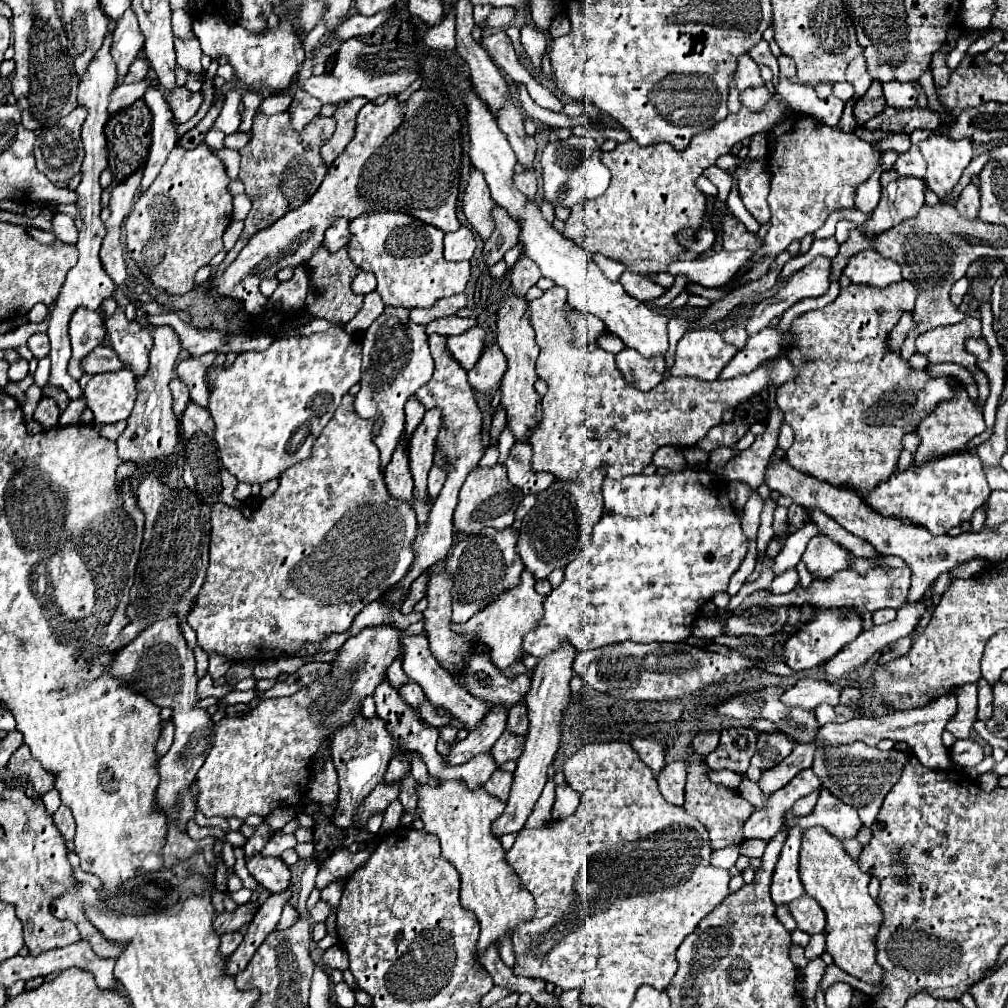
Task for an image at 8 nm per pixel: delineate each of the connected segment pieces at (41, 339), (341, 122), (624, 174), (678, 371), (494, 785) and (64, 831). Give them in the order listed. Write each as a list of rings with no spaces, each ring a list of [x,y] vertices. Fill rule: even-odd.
[[[35,333],[35,335],[27,341],[27,345],[29,345],[29,349],[31,349],[31,353],[33,353],[35,359],[41,359],[41,357],[48,355],[49,341],[45,333]]]
[[[355,97],[347,103],[343,103],[341,107],[337,107],[337,111],[333,113],[333,119],[337,123],[337,129],[335,133],[331,135],[331,139],[321,147],[319,155],[321,159],[325,159],[325,163],[333,163],[337,153],[341,153],[345,149],[345,145],[353,139],[355,135],[355,115],[357,111],[367,103],[367,99],[363,97]]]
[[[775,93],[761,111],[741,107],[737,115],[729,115],[723,123],[719,123],[719,127],[713,127],[713,131],[695,135],[687,151],[675,151],[667,143],[655,143],[651,147],[643,147],[633,139],[619,143],[613,151],[605,151],[601,155],[603,163],[611,171],[609,189],[601,197],[587,199],[587,203],[571,209],[563,235],[591,253],[601,253],[609,259],[631,265],[635,273],[667,271],[667,265],[685,251],[677,243],[675,233],[683,227],[699,229],[707,209],[705,195],[693,181],[703,173],[703,169],[711,167],[719,155],[729,153],[735,143],[755,133],[771,131],[779,121],[793,113],[795,111],[789,103]],[[647,259],[655,263],[637,265]]]
[[[715,329],[685,333],[677,343],[675,365],[671,371],[673,375],[693,375],[703,381],[713,381],[735,353],[737,347],[727,345]]]
[[[497,769],[483,787],[485,787],[487,793],[499,797],[501,801],[507,801],[507,795],[509,795],[509,789],[511,789],[511,781],[513,781],[513,773],[505,773],[505,771]]]
[[[61,805],[55,813],[53,813],[53,821],[55,821],[55,827],[59,829],[59,833],[63,835],[63,839],[69,843],[73,841],[73,835],[75,835],[75,823],[73,823],[73,815],[69,811],[69,807]]]

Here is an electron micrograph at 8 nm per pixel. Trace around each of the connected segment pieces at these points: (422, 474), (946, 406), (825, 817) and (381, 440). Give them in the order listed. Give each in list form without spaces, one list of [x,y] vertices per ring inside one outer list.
[[[427,411],[409,443],[409,471],[415,483],[413,495],[421,501],[427,499],[427,473],[433,465],[433,441],[439,431],[439,423],[439,411]]]
[[[955,385],[953,399],[937,403],[937,407],[917,425],[915,435],[919,437],[919,447],[913,453],[913,465],[921,467],[921,465],[929,463],[931,459],[939,459],[943,455],[965,451],[967,443],[983,431],[985,431],[985,421],[983,421],[981,409],[969,399],[965,387]]]
[[[825,787],[819,789],[817,805],[807,817],[795,819],[792,811],[789,810],[787,815],[785,815],[785,820],[790,827],[799,825],[801,829],[809,829],[813,825],[821,825],[821,827],[825,827],[827,831],[831,831],[839,839],[855,837],[859,827],[861,827],[861,819],[857,815],[857,811],[851,805],[843,803],[841,799],[837,799],[835,795],[831,795],[831,791],[827,791]]]
[[[385,307],[379,319],[365,331],[363,337],[363,377],[361,389],[355,395],[355,413],[361,419],[373,421],[373,443],[381,451],[381,471],[391,461],[391,455],[405,429],[405,403],[433,375],[433,357],[427,347],[423,325],[409,321],[409,311],[403,307]]]

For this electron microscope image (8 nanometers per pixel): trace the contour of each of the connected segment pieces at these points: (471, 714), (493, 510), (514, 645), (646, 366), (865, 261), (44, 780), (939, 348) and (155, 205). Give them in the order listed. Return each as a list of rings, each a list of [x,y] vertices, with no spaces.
[[[407,635],[407,637],[403,639],[403,645],[405,645],[405,653],[403,653],[403,671],[405,671],[405,675],[407,675],[413,683],[421,685],[425,697],[427,697],[433,705],[447,707],[447,711],[451,711],[451,713],[463,723],[463,727],[471,733],[471,731],[477,727],[477,723],[481,723],[483,717],[489,713],[489,709],[491,709],[489,703],[483,703],[483,701],[471,697],[471,695],[467,693],[467,689],[457,687],[457,685],[453,683],[451,675],[447,675],[447,671],[439,665],[439,661],[437,661],[437,659],[433,657],[433,653],[429,651],[429,643],[427,643],[427,637],[425,637],[425,635]]]
[[[495,465],[489,469],[477,467],[467,475],[467,479],[459,491],[459,503],[457,503],[457,509],[453,515],[455,531],[463,533],[463,535],[473,535],[485,527],[507,529],[513,523],[513,513],[521,499],[523,499],[523,495],[519,495],[519,491],[515,491],[515,487],[511,487],[511,483],[507,479],[507,469],[503,465]]]
[[[523,571],[519,587],[515,587],[515,591],[509,591],[507,595],[503,595],[503,599],[495,599],[495,603],[491,603],[491,607],[485,607],[479,615],[471,617],[465,625],[457,625],[451,623],[451,629],[455,633],[473,633],[479,635],[479,641],[489,649],[489,661],[501,669],[507,671],[511,669],[515,663],[523,663],[523,637],[533,631],[541,619],[543,619],[543,597],[535,591],[535,577],[529,571]]]
[[[623,349],[621,353],[617,353],[615,361],[619,371],[623,371],[623,377],[639,391],[651,391],[655,385],[659,385],[665,371],[663,357],[647,359],[631,349]]]
[[[875,249],[861,251],[859,255],[853,255],[843,269],[843,275],[847,275],[853,283],[869,283],[875,287],[887,287],[901,277],[899,265],[891,259],[885,259]]]
[[[21,745],[9,759],[7,763],[7,773],[11,775],[11,779],[19,785],[33,785],[33,791],[37,795],[47,793],[49,789],[55,787],[55,775],[47,769],[41,767],[39,761],[35,761],[29,755],[29,747]]]
[[[967,317],[957,325],[937,327],[921,333],[915,343],[915,353],[923,355],[929,363],[957,363],[970,371],[978,387],[978,406],[985,404],[989,393],[986,375],[975,365],[975,357],[965,351],[965,339],[981,337],[981,321]]]
[[[201,143],[191,151],[175,147],[157,179],[141,193],[125,221],[127,251],[157,287],[177,295],[187,293],[193,289],[195,271],[223,249],[221,235],[231,221],[233,207],[227,185],[223,163]]]

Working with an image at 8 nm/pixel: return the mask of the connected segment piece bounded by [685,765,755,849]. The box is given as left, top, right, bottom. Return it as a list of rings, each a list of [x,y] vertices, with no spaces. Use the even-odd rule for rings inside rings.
[[[691,765],[687,767],[687,785],[685,785],[685,811],[689,815],[693,815],[695,819],[699,819],[707,831],[709,831],[709,839],[711,839],[711,847],[713,849],[721,849],[727,847],[731,843],[741,843],[743,835],[741,835],[741,823],[745,819],[749,819],[751,811],[755,809],[749,801],[745,801],[739,793],[727,791],[715,783],[709,781],[709,777],[705,775],[707,767],[701,765]]]

